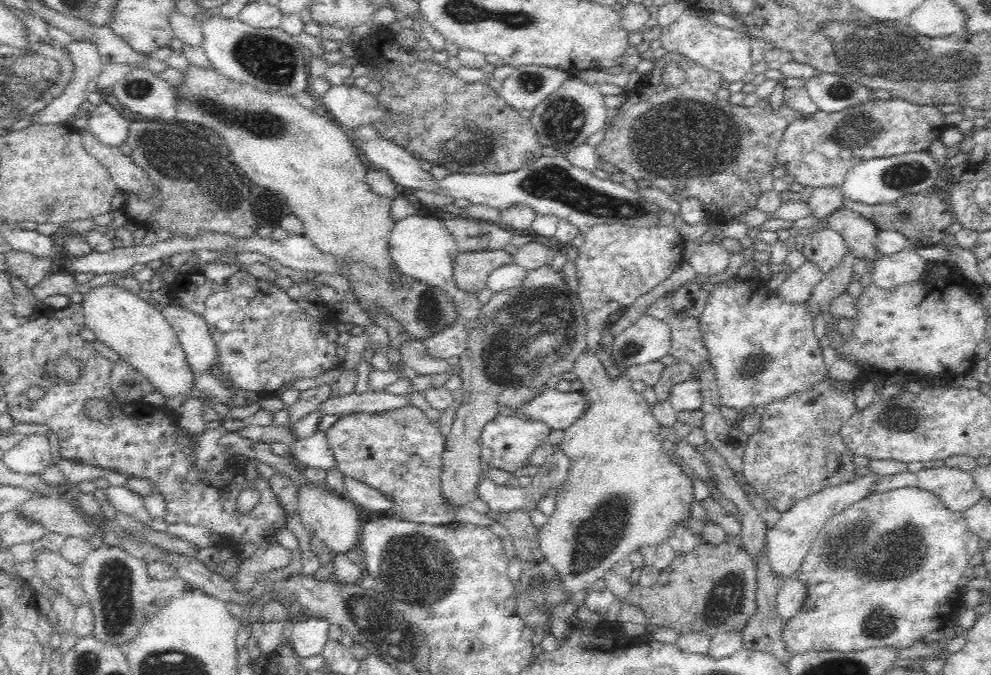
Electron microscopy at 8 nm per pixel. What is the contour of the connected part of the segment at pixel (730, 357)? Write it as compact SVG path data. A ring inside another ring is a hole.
M762 276L733 277L711 284L706 291L701 313L697 320L701 343L706 351L704 364L716 377L717 395L722 405L741 410L747 406L767 406L775 400L806 392L829 379L829 370L824 363L822 346L814 332L814 317L809 300L786 299L780 286L772 288L770 279Z

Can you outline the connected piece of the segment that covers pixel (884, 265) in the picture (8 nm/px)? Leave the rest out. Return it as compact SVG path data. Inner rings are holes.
M910 244L873 260L872 278L879 285L888 287L920 276L926 260Z

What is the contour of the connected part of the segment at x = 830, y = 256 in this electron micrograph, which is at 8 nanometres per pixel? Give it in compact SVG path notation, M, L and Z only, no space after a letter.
M827 226L809 234L801 245L803 254L818 262L826 274L847 249L843 237Z

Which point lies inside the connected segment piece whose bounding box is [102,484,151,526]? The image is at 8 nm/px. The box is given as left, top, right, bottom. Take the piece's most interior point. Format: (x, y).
(124, 501)

